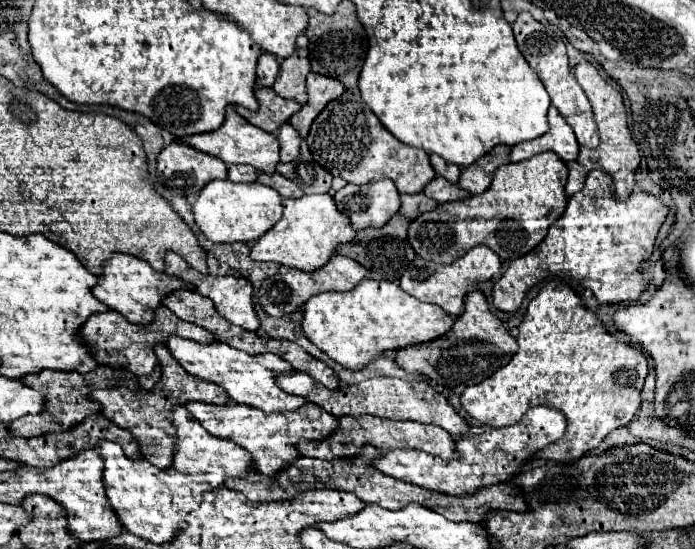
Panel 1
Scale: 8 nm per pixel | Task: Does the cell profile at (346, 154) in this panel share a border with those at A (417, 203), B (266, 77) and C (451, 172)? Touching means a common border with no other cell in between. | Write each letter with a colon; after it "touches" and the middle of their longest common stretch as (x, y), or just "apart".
A: touches (412, 193)
B: apart
C: touches (431, 165)

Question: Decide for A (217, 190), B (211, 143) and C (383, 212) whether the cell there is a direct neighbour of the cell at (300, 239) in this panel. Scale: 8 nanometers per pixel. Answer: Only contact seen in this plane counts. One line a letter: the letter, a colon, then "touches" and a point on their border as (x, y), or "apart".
A: touches (281, 204)
B: touches (266, 172)
C: touches (344, 214)

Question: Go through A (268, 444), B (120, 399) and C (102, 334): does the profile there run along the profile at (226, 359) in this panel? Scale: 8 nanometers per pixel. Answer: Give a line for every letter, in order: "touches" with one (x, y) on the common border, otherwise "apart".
A: touches (267, 412)
B: touches (197, 376)
C: touches (189, 339)

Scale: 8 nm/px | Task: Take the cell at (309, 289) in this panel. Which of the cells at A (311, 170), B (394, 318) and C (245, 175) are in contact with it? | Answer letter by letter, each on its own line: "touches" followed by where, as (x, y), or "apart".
A: apart
B: touches (333, 290)
C: apart

